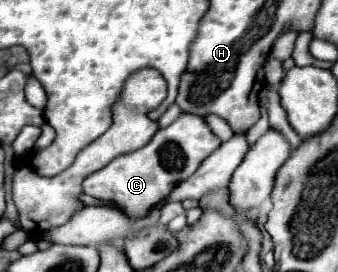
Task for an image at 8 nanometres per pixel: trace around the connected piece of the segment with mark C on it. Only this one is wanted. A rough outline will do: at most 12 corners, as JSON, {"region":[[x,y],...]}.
{"region":[[181,113],[83,193],[141,219],[221,145]]}

